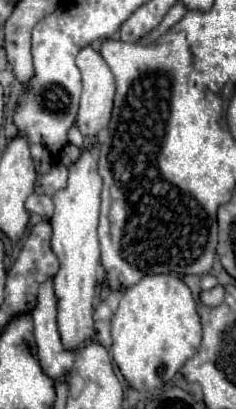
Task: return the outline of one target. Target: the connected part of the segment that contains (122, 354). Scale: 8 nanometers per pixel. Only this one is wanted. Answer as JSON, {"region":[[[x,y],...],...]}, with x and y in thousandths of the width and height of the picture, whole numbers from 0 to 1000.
{"region":[[[627,670],[542,704],[475,778],[475,875],[576,954],[653,954],[814,875],[856,831],[856,792],[805,704],[712,670]]]}

